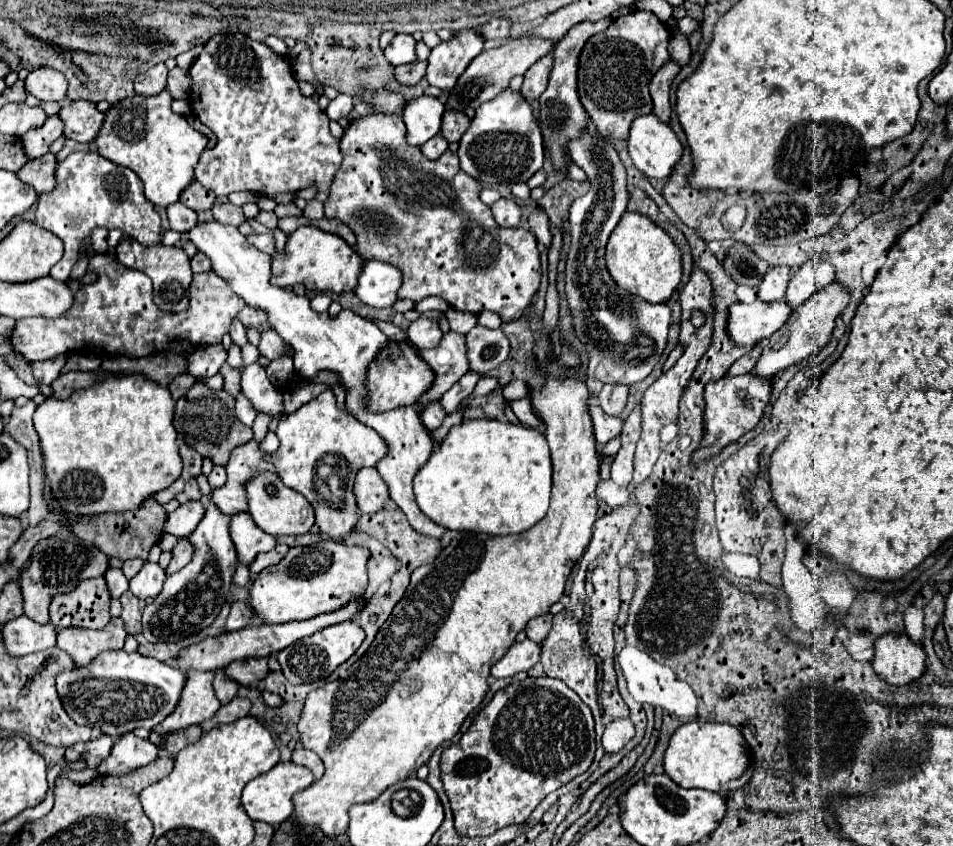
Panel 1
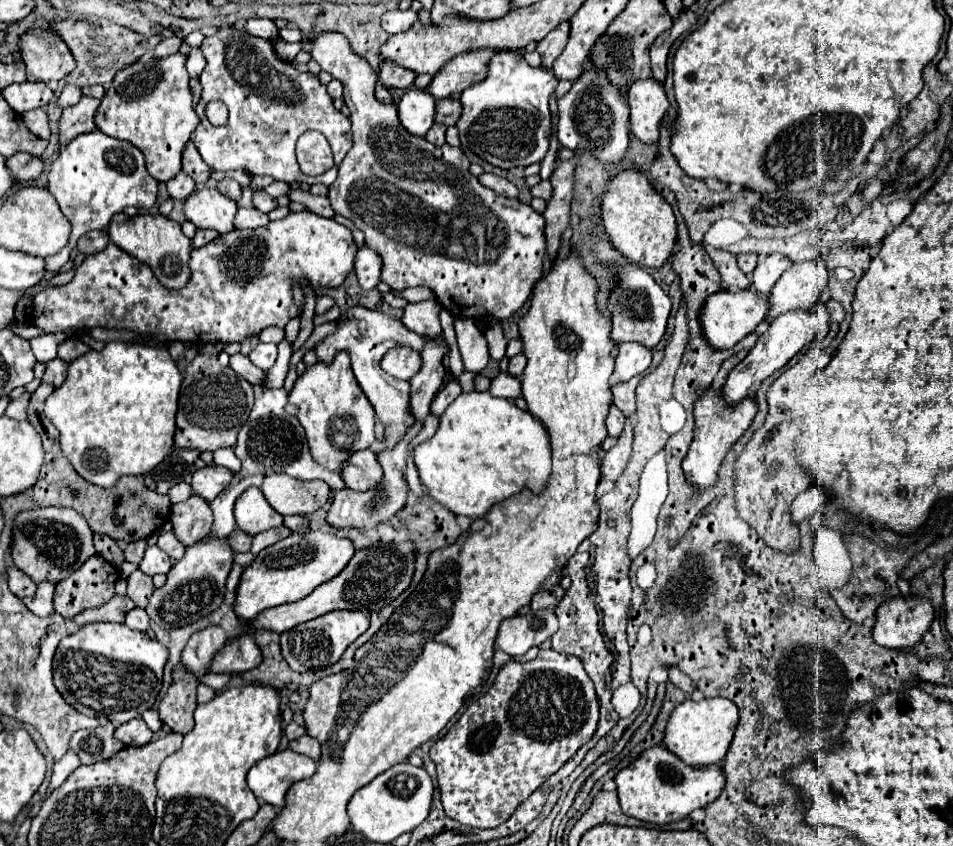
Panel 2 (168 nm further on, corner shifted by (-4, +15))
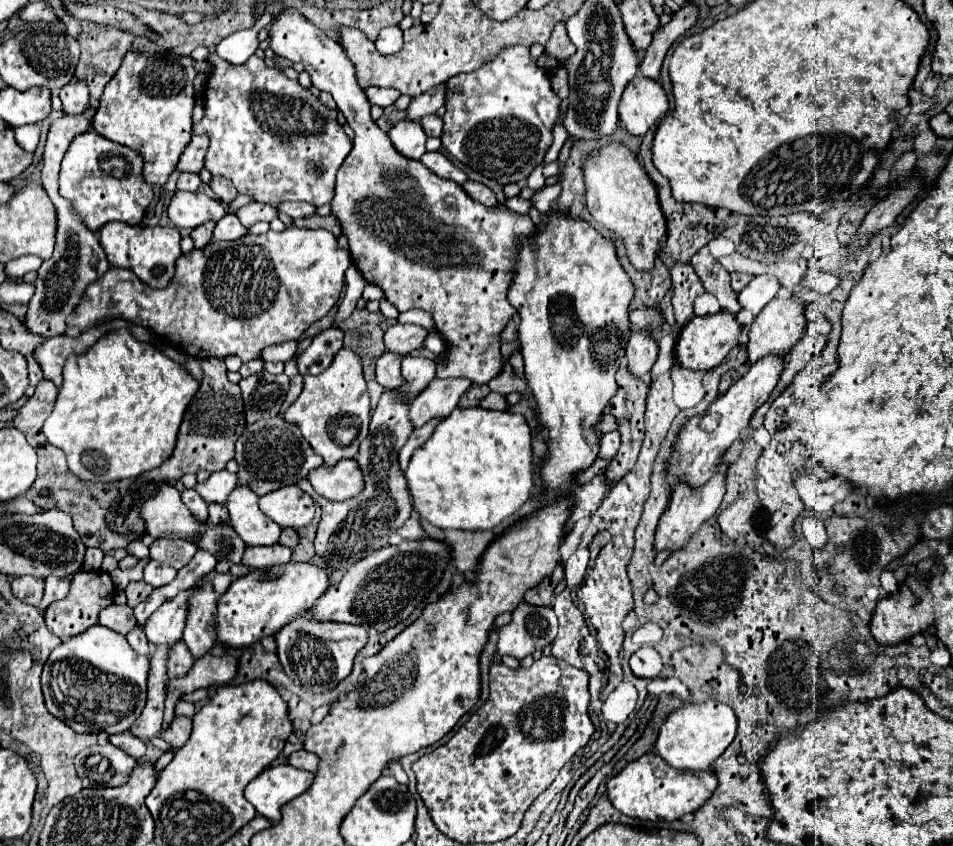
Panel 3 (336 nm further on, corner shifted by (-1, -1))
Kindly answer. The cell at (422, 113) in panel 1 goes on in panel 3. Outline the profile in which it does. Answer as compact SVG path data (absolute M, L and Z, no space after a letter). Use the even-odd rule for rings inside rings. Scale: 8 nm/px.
M400 120L392 126L388 132L394 148L410 160L420 160L420 156L426 152L426 134L422 132L420 122L412 120Z

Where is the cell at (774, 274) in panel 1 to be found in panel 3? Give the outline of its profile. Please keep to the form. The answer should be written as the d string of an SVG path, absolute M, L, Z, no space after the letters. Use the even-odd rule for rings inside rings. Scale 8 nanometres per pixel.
M754 276L738 294L738 302L742 308L750 310L754 316L776 296L780 284L774 276Z

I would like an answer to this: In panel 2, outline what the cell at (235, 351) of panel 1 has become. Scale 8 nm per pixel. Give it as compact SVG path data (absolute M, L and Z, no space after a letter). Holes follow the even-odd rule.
M237 352L237 354L231 356L229 366L231 366L237 374L241 374L249 384L253 384L253 386L259 386L261 380L263 380L263 376L265 376L263 372L257 372L257 368L253 368L251 360L249 360L245 354L241 354L241 352Z

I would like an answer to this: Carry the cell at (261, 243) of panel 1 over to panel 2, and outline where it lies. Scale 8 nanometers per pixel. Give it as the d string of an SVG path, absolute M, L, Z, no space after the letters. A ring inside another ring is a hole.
M239 208L235 224L237 228L263 228L269 224L269 216L257 208Z

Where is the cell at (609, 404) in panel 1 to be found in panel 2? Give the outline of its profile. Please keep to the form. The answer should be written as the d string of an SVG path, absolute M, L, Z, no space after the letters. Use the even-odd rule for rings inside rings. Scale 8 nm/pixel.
M621 344L619 354L615 358L613 380L627 382L639 372L645 372L649 364L651 364L651 352L647 348L641 348L641 344Z

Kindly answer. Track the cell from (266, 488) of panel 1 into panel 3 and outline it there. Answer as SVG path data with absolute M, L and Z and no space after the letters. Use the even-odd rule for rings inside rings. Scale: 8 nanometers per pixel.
M294 484L294 486L282 486L274 492L260 496L260 510L276 524L280 524L280 528L290 526L298 530L312 522L316 504L306 492L302 492Z

